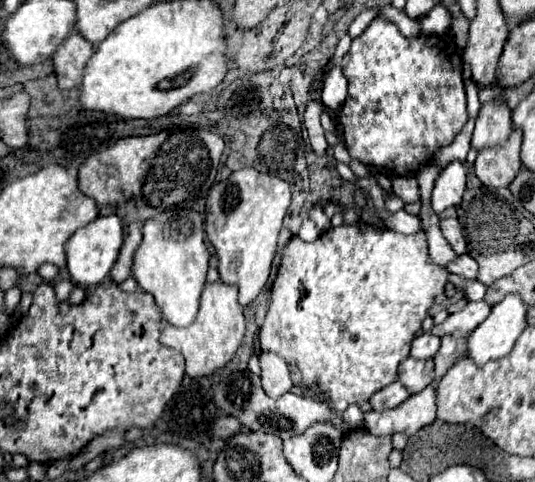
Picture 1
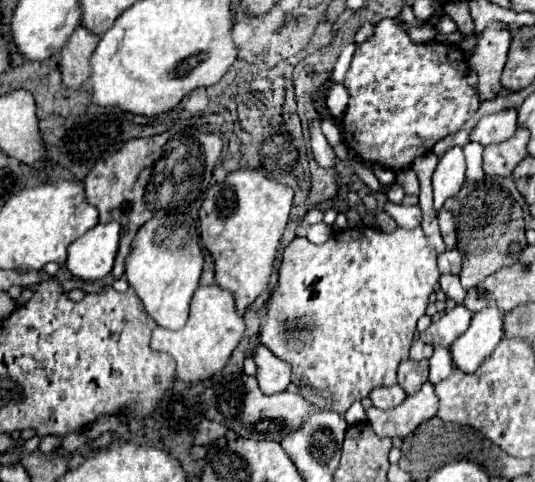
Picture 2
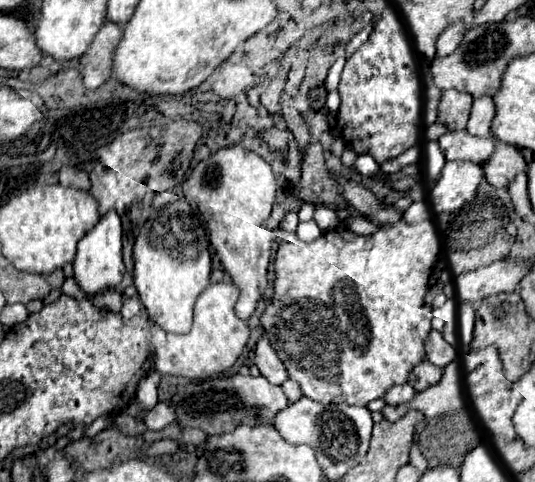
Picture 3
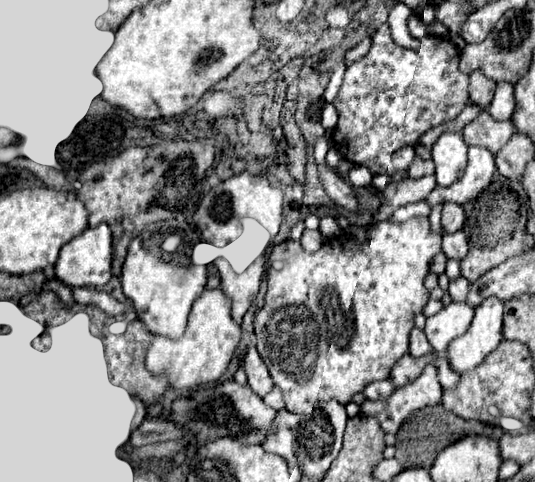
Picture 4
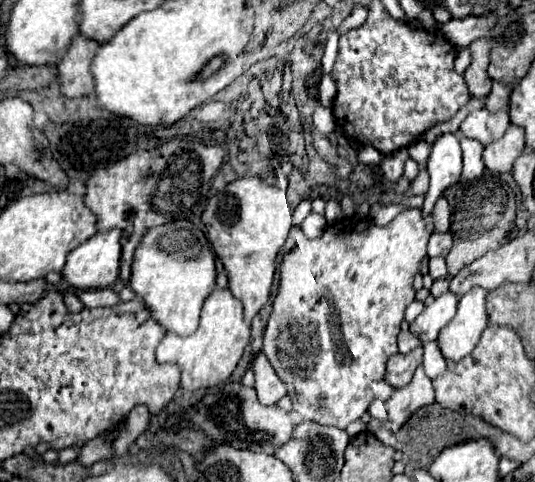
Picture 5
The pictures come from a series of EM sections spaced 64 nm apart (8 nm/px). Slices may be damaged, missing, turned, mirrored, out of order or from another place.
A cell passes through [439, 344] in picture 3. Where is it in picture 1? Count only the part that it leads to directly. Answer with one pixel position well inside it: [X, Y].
[427, 346]

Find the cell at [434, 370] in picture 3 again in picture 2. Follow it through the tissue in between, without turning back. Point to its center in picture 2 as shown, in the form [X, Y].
[412, 375]

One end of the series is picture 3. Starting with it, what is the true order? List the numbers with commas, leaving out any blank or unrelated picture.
3, 4, 5, 2, 1

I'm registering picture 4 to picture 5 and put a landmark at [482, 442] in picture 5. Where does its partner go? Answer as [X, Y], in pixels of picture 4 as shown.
[480, 447]

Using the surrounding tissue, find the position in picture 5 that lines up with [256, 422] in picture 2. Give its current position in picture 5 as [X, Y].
[253, 434]

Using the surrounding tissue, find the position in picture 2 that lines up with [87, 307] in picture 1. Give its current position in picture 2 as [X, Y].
[86, 303]

